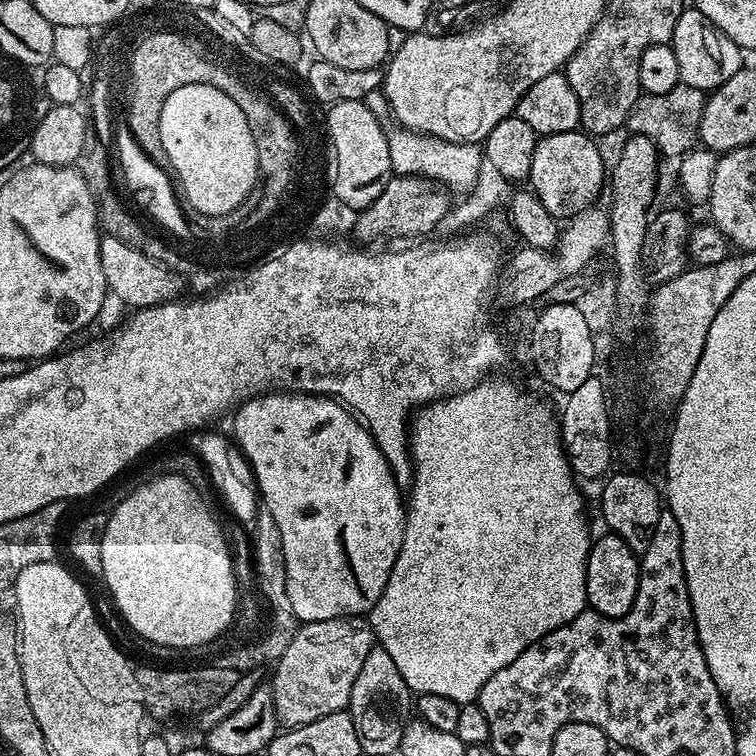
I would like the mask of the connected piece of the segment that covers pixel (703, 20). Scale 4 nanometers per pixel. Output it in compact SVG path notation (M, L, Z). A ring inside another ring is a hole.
M694 6L685 7L678 18L678 26L674 26L670 43L674 58L678 58L680 83L701 88L706 94L711 93L713 88L722 86L722 82L734 78L734 74L738 74L742 67L741 48L730 38L726 38L726 34L722 34L722 30L718 30L718 26L714 26L714 22L710 22L710 18L706 18L706 14L702 14Z

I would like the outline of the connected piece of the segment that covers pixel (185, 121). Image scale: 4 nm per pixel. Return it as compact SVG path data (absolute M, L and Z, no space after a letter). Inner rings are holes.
M209 84L178 86L162 106L160 137L173 163L179 191L186 193L190 202L204 207L204 212L220 212L220 204L236 204L236 196L244 196L244 180L252 180L252 144L244 140L244 116L236 113L234 101L223 88Z

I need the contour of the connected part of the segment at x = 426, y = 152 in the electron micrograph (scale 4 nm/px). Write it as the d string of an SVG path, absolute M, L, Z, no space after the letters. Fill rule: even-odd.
M396 128L388 135L393 173L402 176L424 176L435 180L453 193L469 193L474 186L481 162L481 149L475 144L450 143L412 129Z

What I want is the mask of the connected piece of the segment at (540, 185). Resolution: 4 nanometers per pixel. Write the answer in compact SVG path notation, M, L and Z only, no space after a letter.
M583 130L539 137L534 146L533 161L527 183L536 197L557 221L564 222L582 210L593 207L600 191L606 188L606 164L600 148Z

